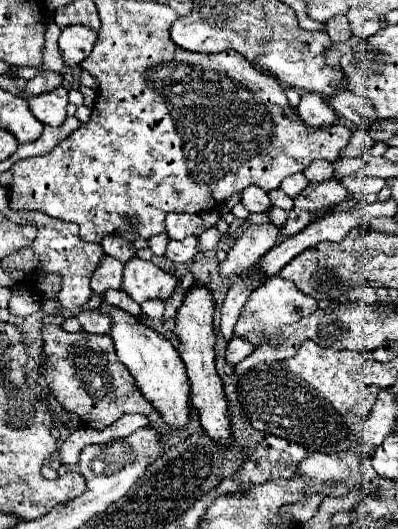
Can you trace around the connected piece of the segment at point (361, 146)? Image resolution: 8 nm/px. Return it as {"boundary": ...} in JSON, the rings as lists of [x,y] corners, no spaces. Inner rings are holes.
{"boundary":[[[357,130],[357,132],[351,134],[349,144],[347,144],[347,148],[343,148],[343,156],[339,156],[339,158],[347,158],[347,156],[351,156],[351,158],[367,156],[367,150],[369,150],[373,144],[375,144],[375,142],[371,140],[371,136],[369,136],[367,130]]]}

